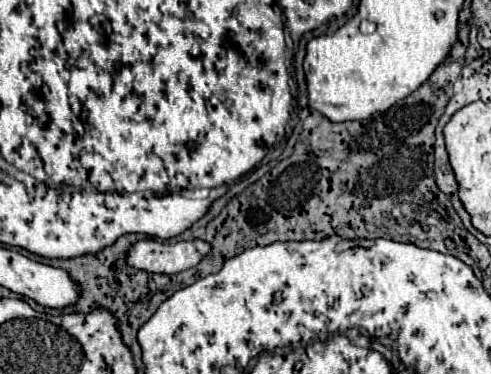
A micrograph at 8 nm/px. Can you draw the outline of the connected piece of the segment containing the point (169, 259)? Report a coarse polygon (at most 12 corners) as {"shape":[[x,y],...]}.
{"shape":[[138,241],[126,263],[180,273],[208,253],[206,241]]}

